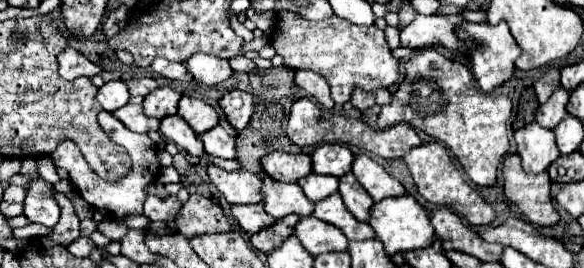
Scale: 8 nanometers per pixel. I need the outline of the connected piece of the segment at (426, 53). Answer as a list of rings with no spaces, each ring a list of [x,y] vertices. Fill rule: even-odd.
[[[423,49],[423,51],[415,51],[413,57],[405,63],[405,81],[399,83],[399,89],[393,93],[393,101],[389,105],[383,105],[377,125],[379,129],[387,129],[397,123],[409,123],[415,129],[425,131],[427,135],[443,141],[453,151],[453,155],[459,159],[459,163],[463,165],[465,173],[473,183],[481,187],[489,187],[489,185],[495,185],[499,161],[509,151],[509,139],[505,131],[509,115],[511,115],[511,101],[507,95],[483,93],[481,89],[477,89],[477,83],[473,81],[473,77],[463,67],[455,65],[451,59],[441,55],[439,49]],[[407,109],[413,111],[415,117],[407,117],[405,113]]]

